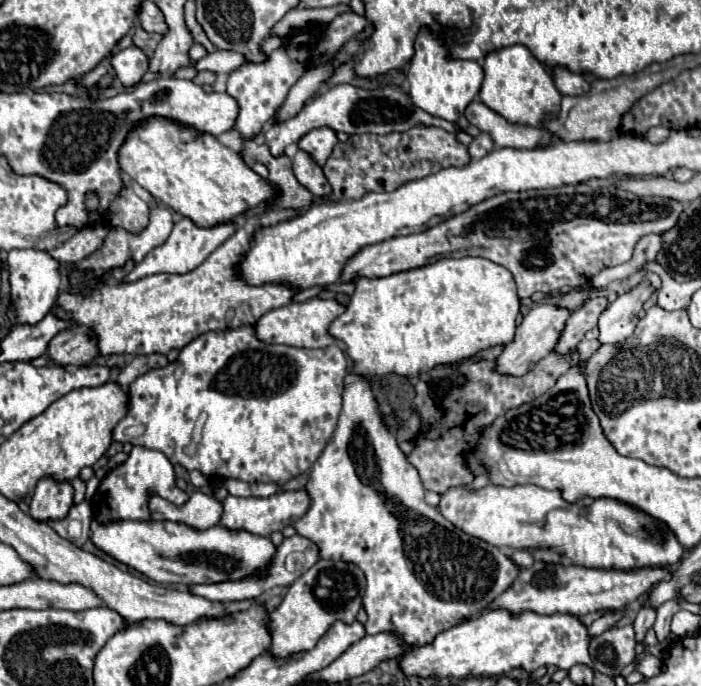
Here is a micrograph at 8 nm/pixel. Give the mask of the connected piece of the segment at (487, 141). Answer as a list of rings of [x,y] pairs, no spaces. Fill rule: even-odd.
[[[480,132],[480,134],[468,144],[468,150],[470,150],[470,156],[472,156],[472,158],[482,158],[484,154],[488,154],[488,152],[494,150],[494,142],[492,142],[492,138],[490,138],[486,132]]]

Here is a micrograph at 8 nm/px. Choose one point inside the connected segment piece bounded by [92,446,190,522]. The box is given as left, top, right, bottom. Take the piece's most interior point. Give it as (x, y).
(122, 495)

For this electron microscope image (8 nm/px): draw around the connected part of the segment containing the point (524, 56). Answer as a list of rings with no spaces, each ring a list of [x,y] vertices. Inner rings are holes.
[[[514,44],[504,46],[500,50],[492,50],[486,54],[482,68],[484,68],[484,82],[478,98],[488,108],[504,116],[508,122],[538,128],[540,124],[546,122],[546,116],[558,114],[562,94],[556,90],[548,68],[542,62],[538,62],[526,46]]]

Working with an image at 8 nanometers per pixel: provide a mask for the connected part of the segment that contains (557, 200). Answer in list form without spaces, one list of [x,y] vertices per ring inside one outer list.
[[[586,184],[558,186],[552,190],[528,190],[528,192],[504,192],[492,196],[470,210],[452,216],[420,234],[396,236],[372,246],[362,248],[344,268],[340,280],[350,280],[352,276],[380,278],[402,270],[412,270],[426,266],[444,256],[480,256],[488,258],[504,268],[508,268],[518,284],[518,296],[530,298],[534,292],[552,292],[564,286],[580,286],[590,282],[600,270],[608,266],[624,264],[632,258],[634,246],[646,234],[664,234],[676,226],[682,214],[682,202],[672,198],[640,198],[632,192],[618,188],[590,188]]]

